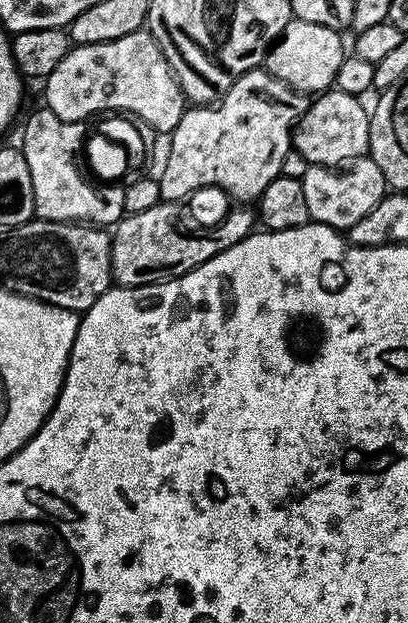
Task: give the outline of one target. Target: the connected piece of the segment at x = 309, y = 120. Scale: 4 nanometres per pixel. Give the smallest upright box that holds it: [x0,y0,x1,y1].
[292,89,370,168]

